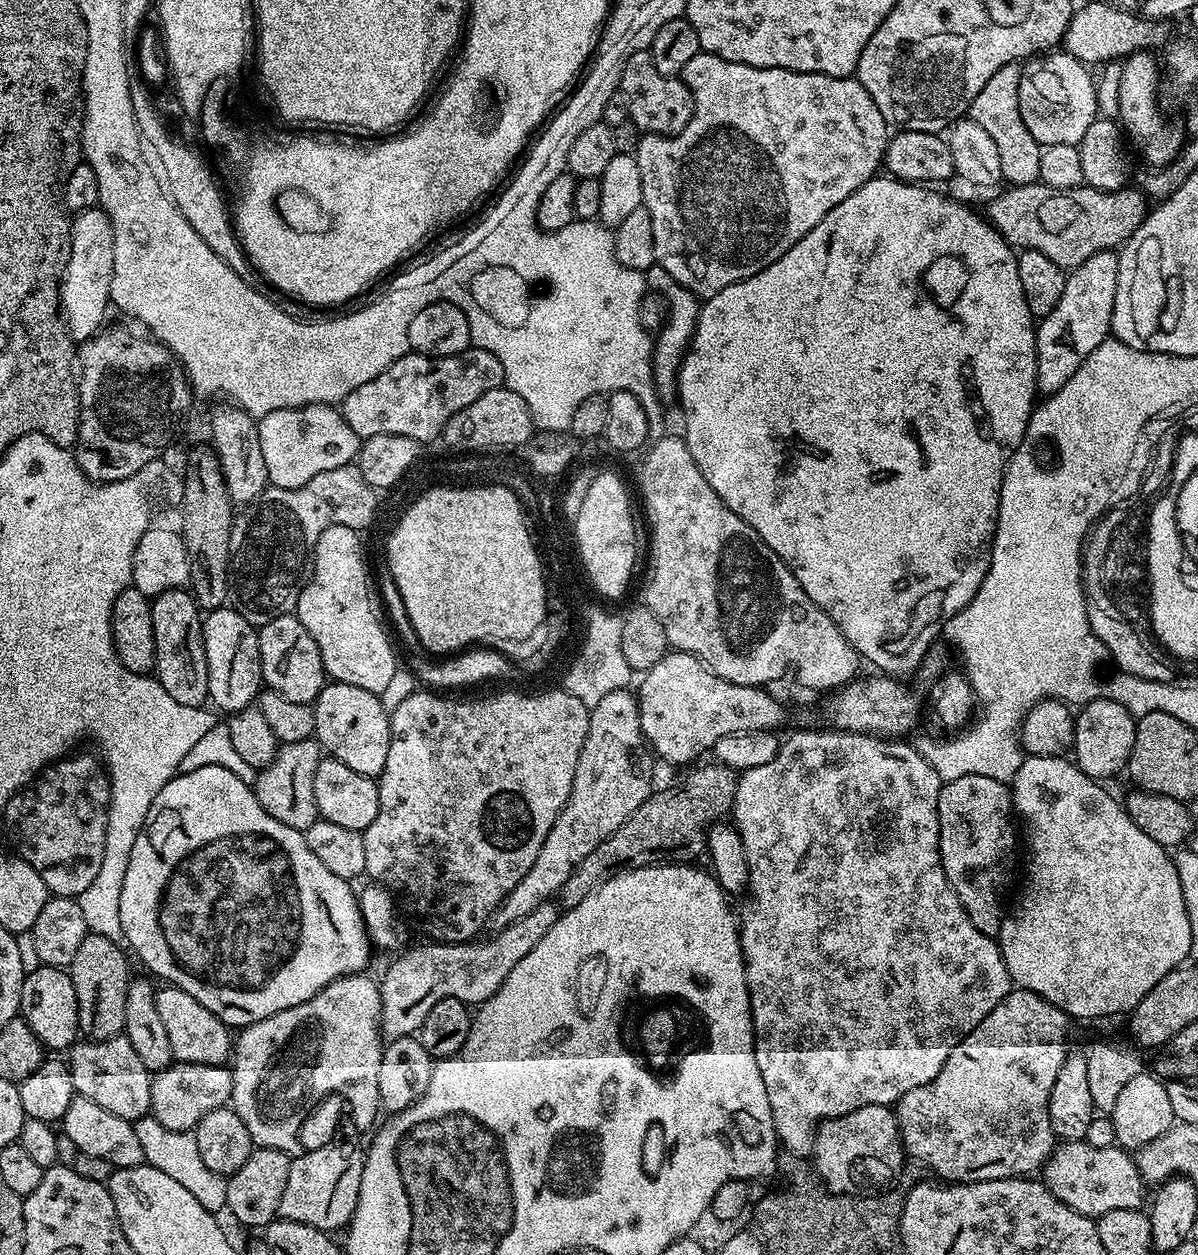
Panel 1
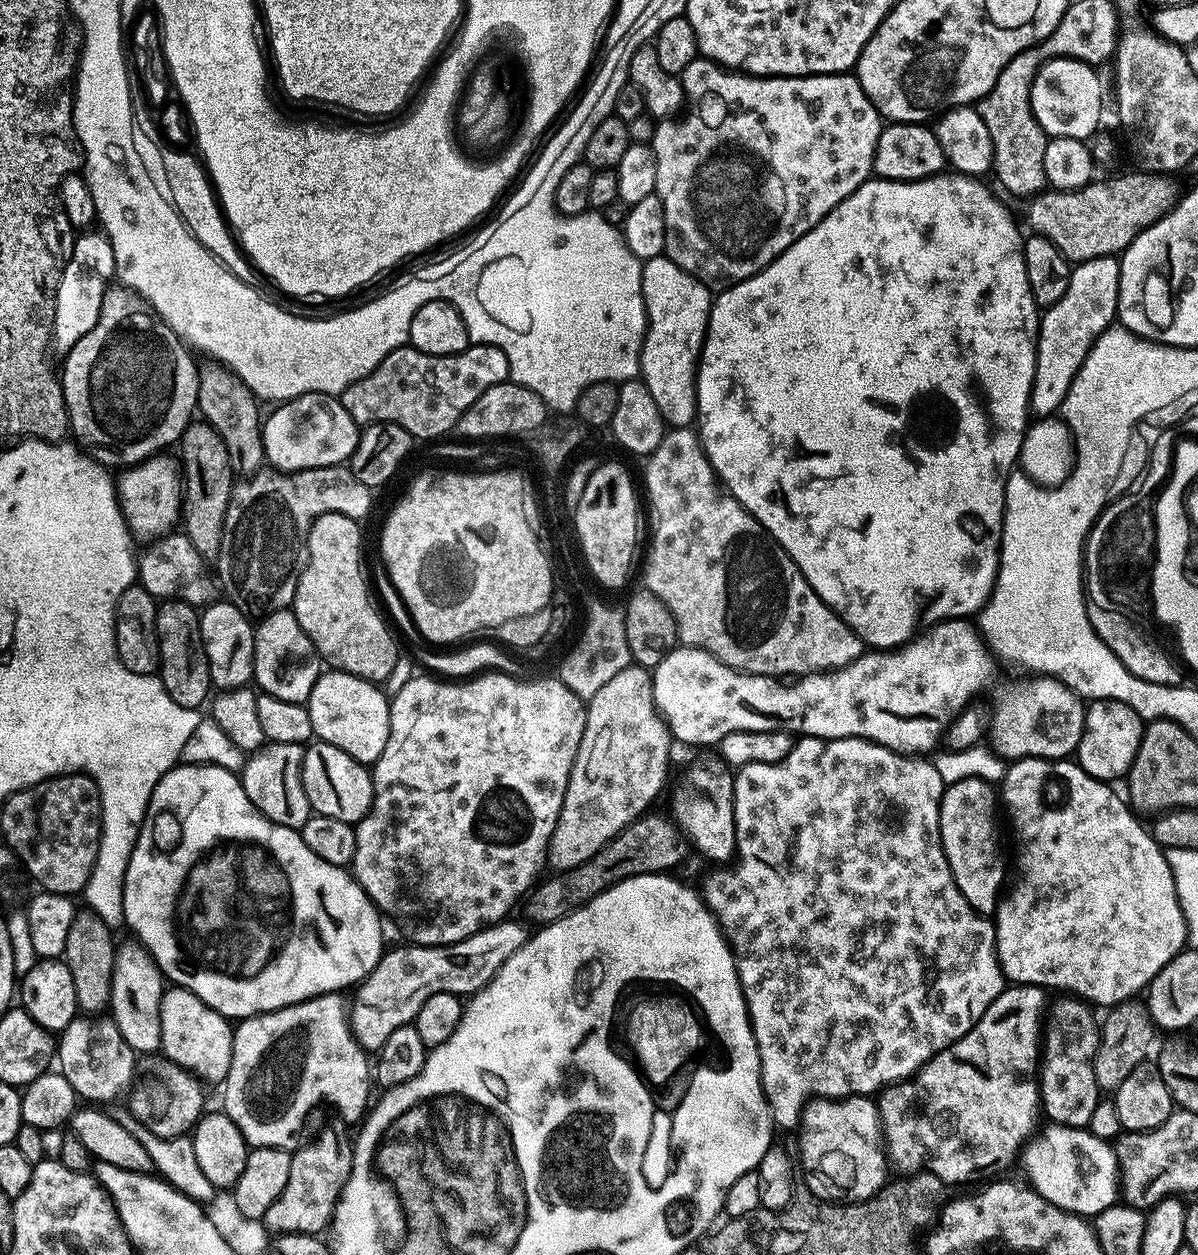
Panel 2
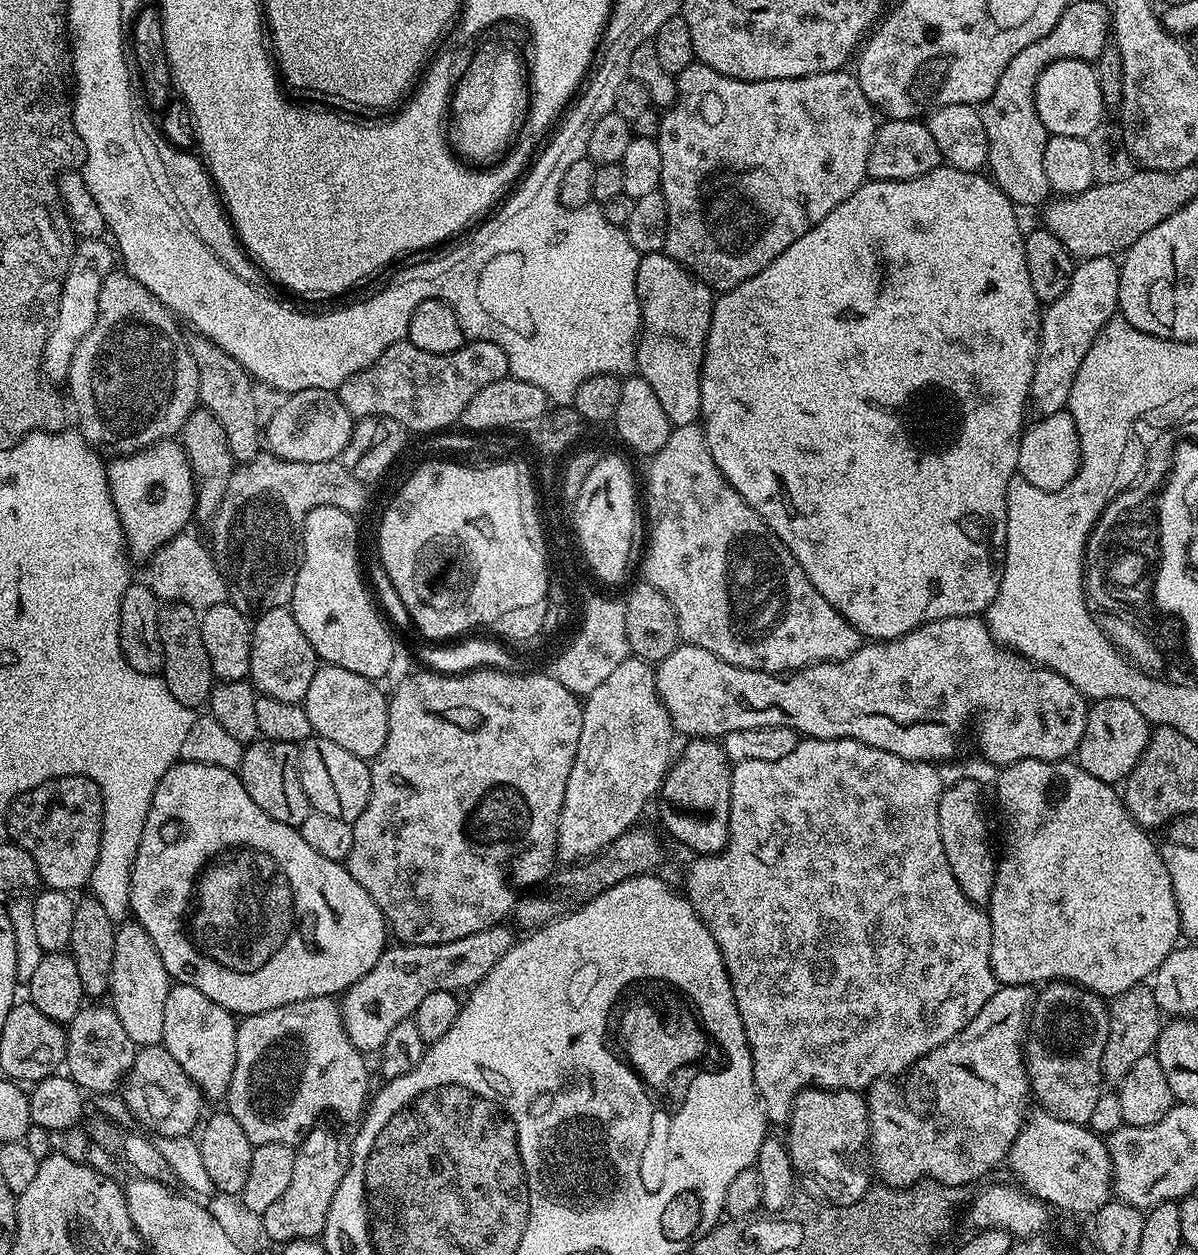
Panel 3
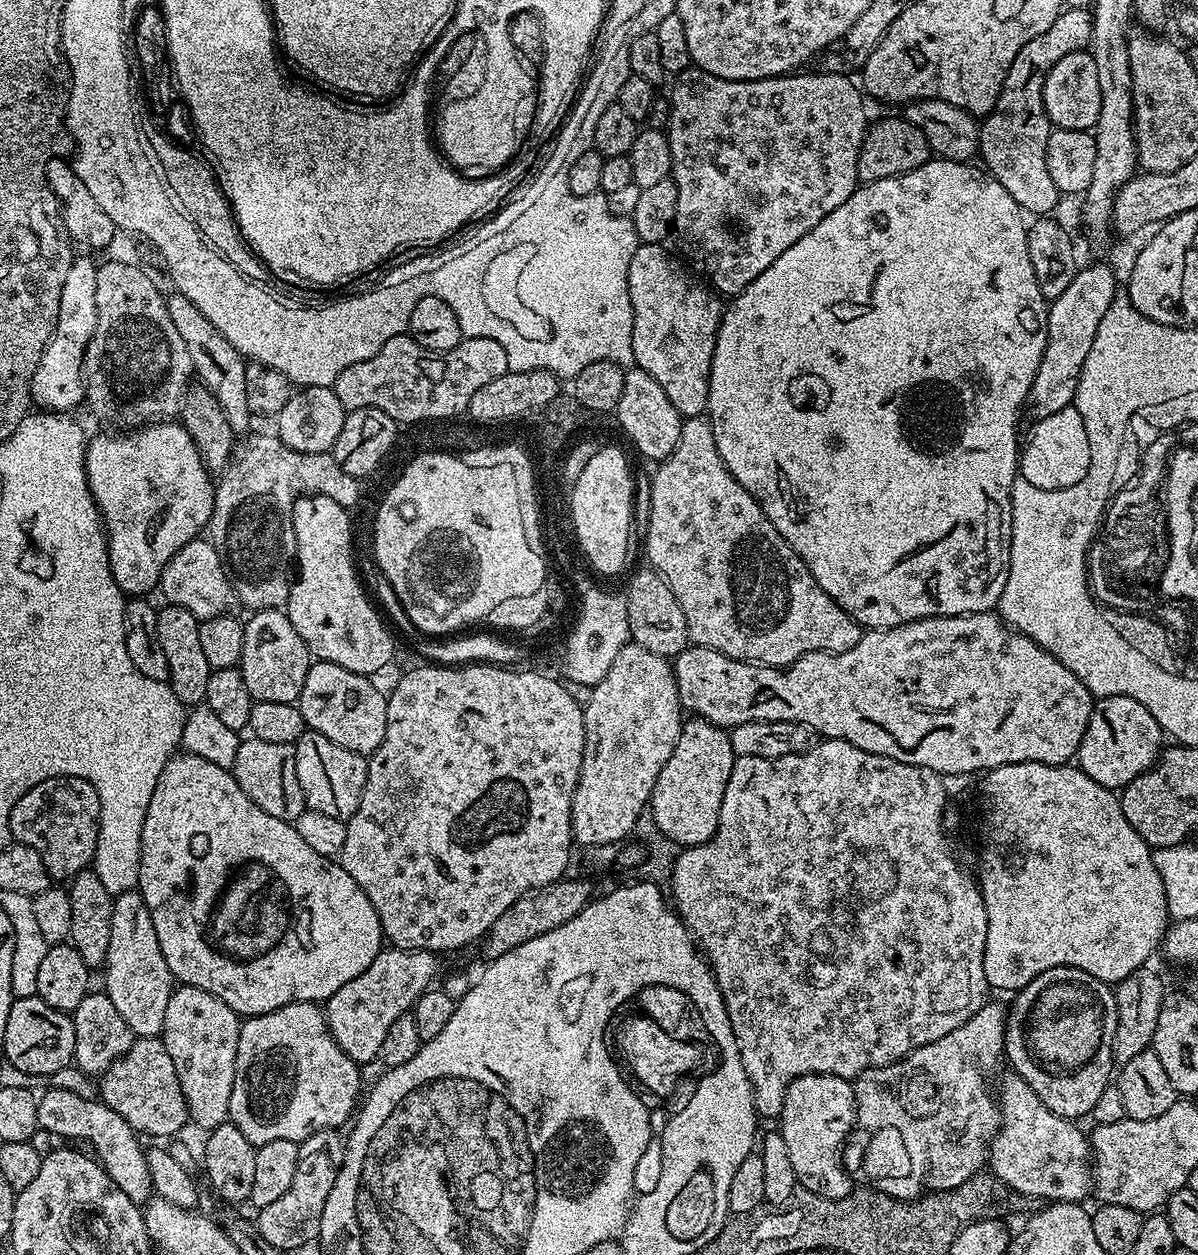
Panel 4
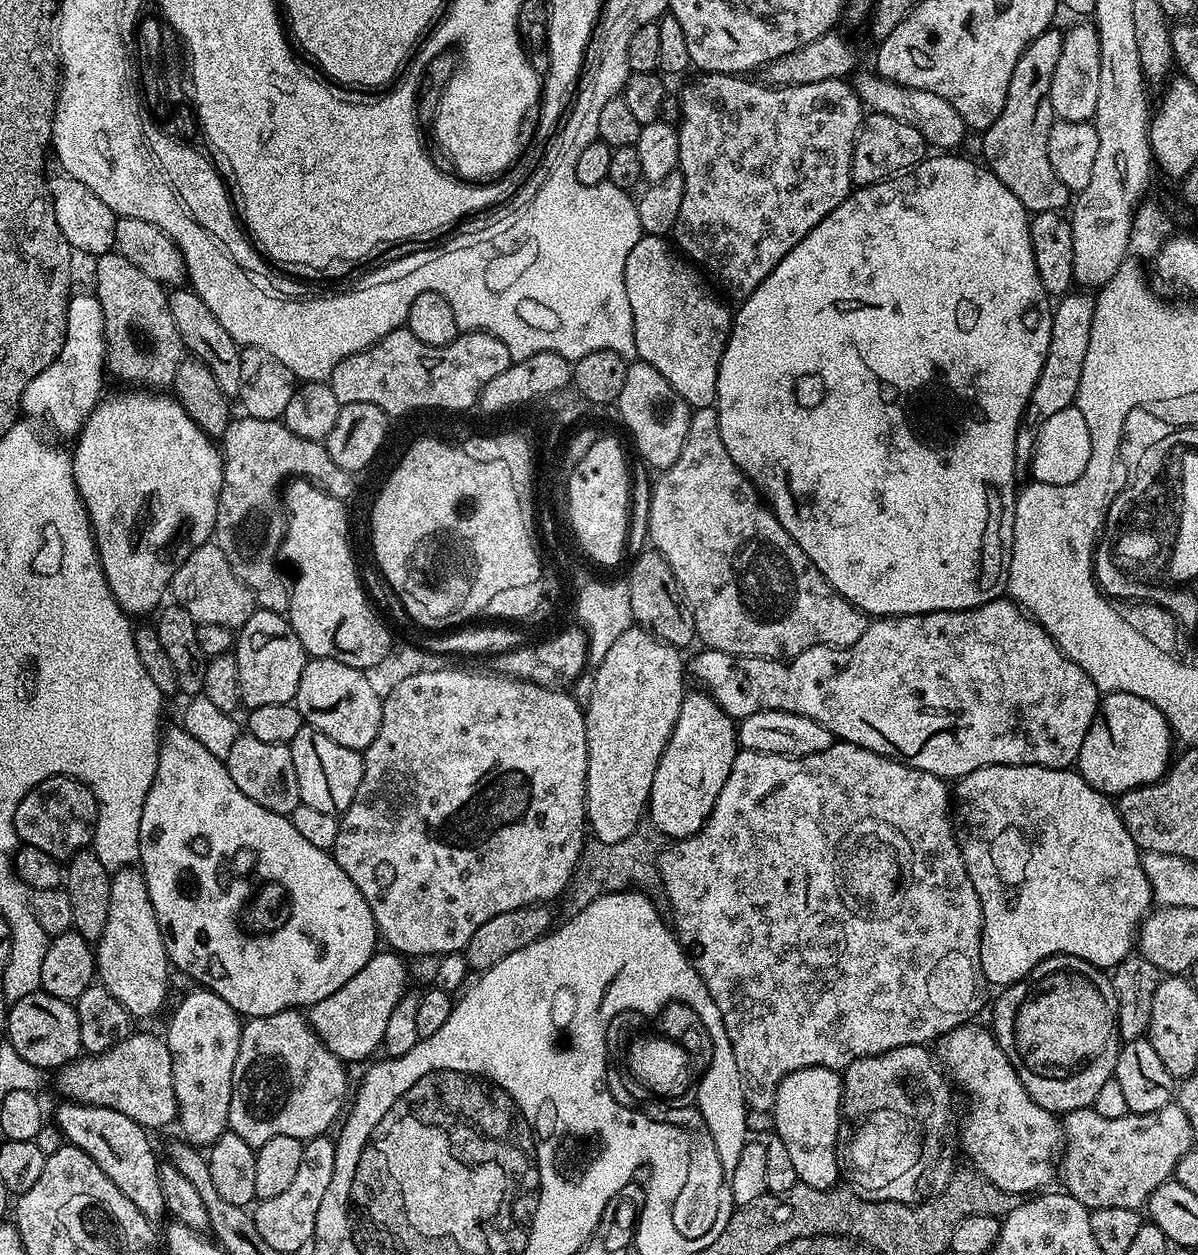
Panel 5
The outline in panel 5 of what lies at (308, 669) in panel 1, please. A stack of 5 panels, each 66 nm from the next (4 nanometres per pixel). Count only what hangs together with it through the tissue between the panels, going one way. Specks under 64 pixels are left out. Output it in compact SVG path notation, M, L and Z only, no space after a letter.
M257 607L256 612L250 614L248 621L235 633L234 655L238 662L240 702L245 709L295 701L298 682L302 682L302 670L310 657L289 624L287 615Z

